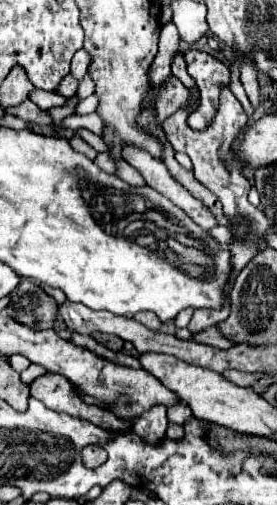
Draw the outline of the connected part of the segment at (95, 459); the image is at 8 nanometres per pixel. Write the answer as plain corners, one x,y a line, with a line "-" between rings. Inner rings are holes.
88,446
81,453
82,462
88,468
96,468
107,460
107,453
100,446

